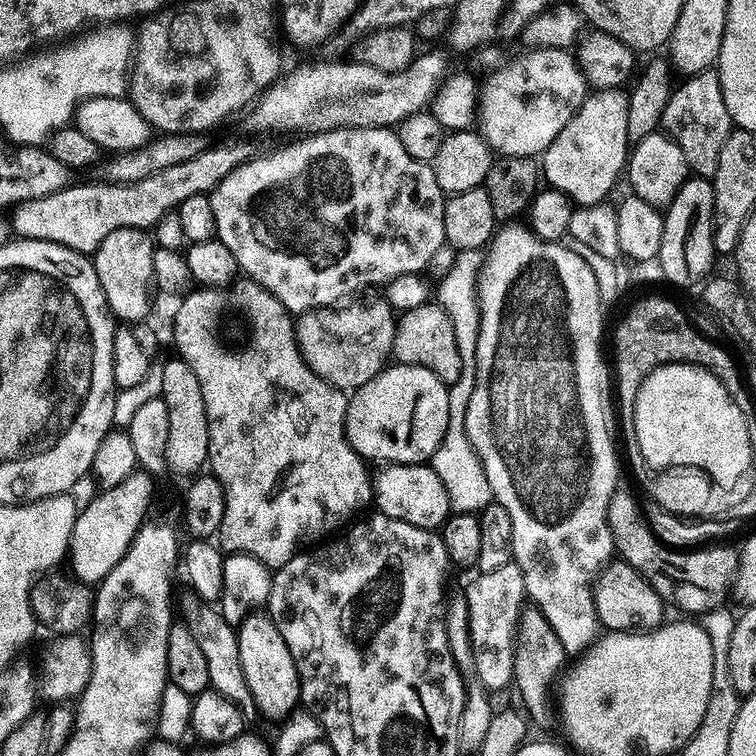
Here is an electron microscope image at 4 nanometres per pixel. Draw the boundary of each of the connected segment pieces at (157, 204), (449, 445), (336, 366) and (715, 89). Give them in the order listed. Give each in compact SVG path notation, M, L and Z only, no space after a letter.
M232 140L229 144L216 144L213 148L205 147L194 158L186 162L178 162L174 166L166 166L166 170L158 170L152 176L141 176L133 179L128 184L76 184L65 186L49 196L43 196L37 200L26 200L23 204L15 205L11 213L10 223L17 237L26 240L45 240L61 244L75 252L85 254L95 253L102 238L106 234L114 234L114 230L123 228L143 228L152 230L156 227L163 216L168 213L175 213L186 198L195 196L208 196L217 186L222 183L234 170L238 170L249 160L257 155L256 148L248 140Z
M449 387L448 405L450 406L450 418L446 426L446 434L438 446L438 450L432 456L430 467L442 478L442 486L446 486L448 495L448 507L452 512L479 513L488 504L493 503L494 497L490 490L490 482L484 473L484 467L480 464L478 454L466 434L466 410L470 402L470 394Z
M383 295L347 304L299 313L295 321L296 341L314 374L334 388L355 390L389 363L397 317Z
M719 71L698 72L685 80L688 80L685 84L677 83L673 87L670 102L666 102L662 128L682 150L682 154L686 154L689 169L697 177L712 178L718 170L722 146L734 128L732 116L726 110Z

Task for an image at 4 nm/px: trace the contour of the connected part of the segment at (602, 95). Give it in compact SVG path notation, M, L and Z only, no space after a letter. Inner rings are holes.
M612 89L602 92L599 90L593 91L585 96L582 106L576 112L575 116L570 118L570 122L566 122L566 126L562 126L562 134L558 134L558 138L554 138L554 142L550 142L550 146L542 154L542 176L545 181L549 180L551 187L557 192L561 192L567 196L569 201L576 206L585 206L588 204L599 204L609 199L608 191L616 184L616 179L621 179L622 173L626 168L626 161L630 155L630 141L628 139L628 97L623 91Z

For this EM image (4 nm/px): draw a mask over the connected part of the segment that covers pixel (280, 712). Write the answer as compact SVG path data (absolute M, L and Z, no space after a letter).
M245 615L238 625L238 654L242 654L242 670L250 686L250 694L256 703L256 711L262 717L269 716L274 720L285 717L300 704L300 676L296 673L296 663L278 634L272 617Z

